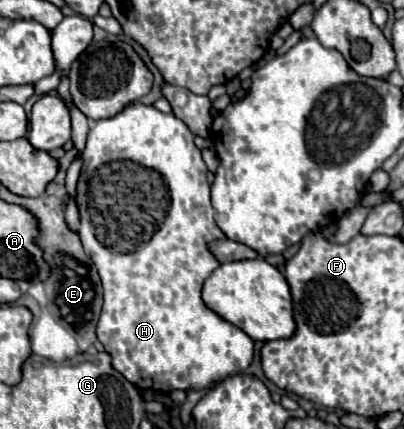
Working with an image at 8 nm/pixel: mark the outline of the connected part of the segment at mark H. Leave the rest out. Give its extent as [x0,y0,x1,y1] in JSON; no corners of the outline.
[76,103,254,393]

